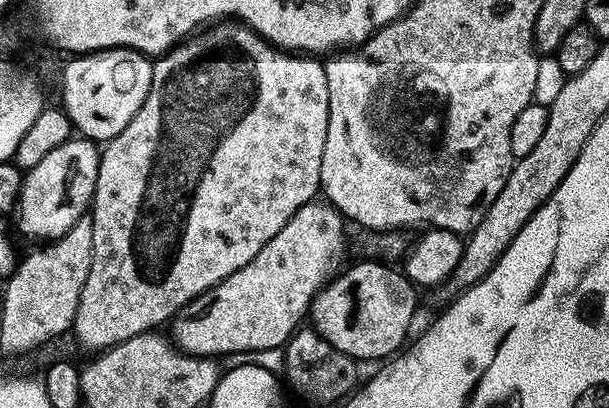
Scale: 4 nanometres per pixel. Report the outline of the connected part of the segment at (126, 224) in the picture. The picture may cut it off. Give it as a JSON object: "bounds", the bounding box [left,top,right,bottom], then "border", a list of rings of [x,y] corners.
{"bounds":[73,20,329,352],"border":[[[235,20],[220,21],[212,25],[210,30],[211,42],[204,46],[195,42],[184,48],[183,58],[187,61],[187,66],[183,62],[168,64],[167,70],[171,75],[167,82],[171,87],[168,90],[148,89],[147,99],[141,104],[137,116],[133,116],[133,120],[125,124],[122,132],[110,138],[102,147],[103,155],[99,158],[99,171],[96,174],[94,171],[93,174],[93,197],[89,202],[89,221],[93,236],[89,276],[81,288],[81,300],[77,304],[73,327],[76,340],[85,349],[95,350],[91,352],[102,352],[133,336],[154,331],[163,321],[164,325],[197,295],[211,290],[218,282],[253,260],[253,256],[257,256],[257,252],[261,252],[261,248],[265,248],[265,244],[269,244],[269,240],[273,240],[273,236],[277,236],[277,232],[285,228],[288,220],[320,191],[319,176],[329,112],[329,92],[324,67],[310,57],[272,46],[251,27]]]}

